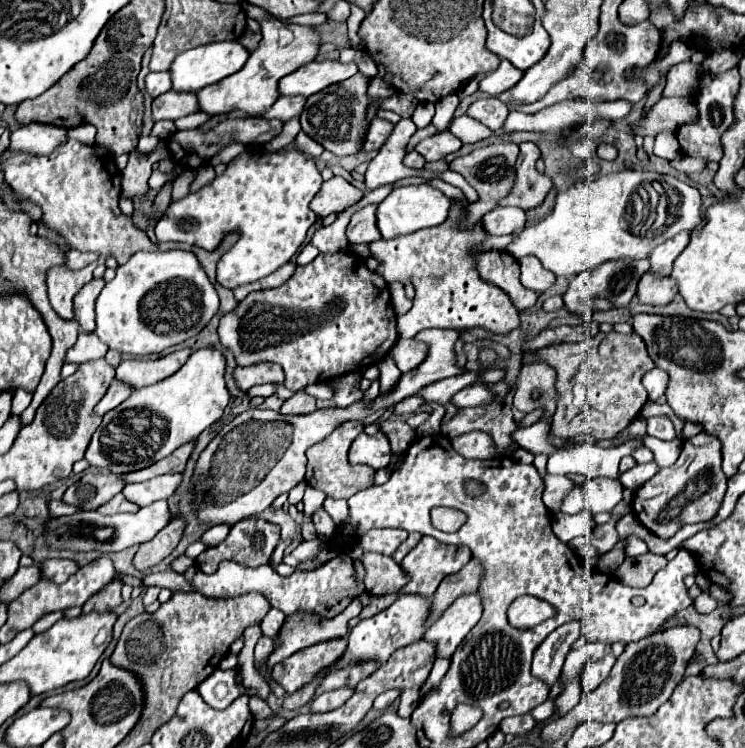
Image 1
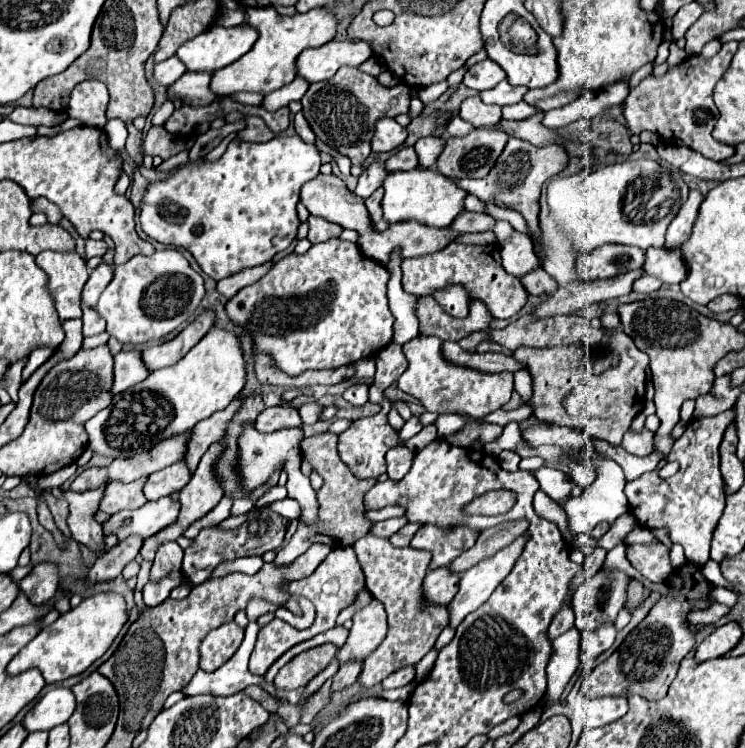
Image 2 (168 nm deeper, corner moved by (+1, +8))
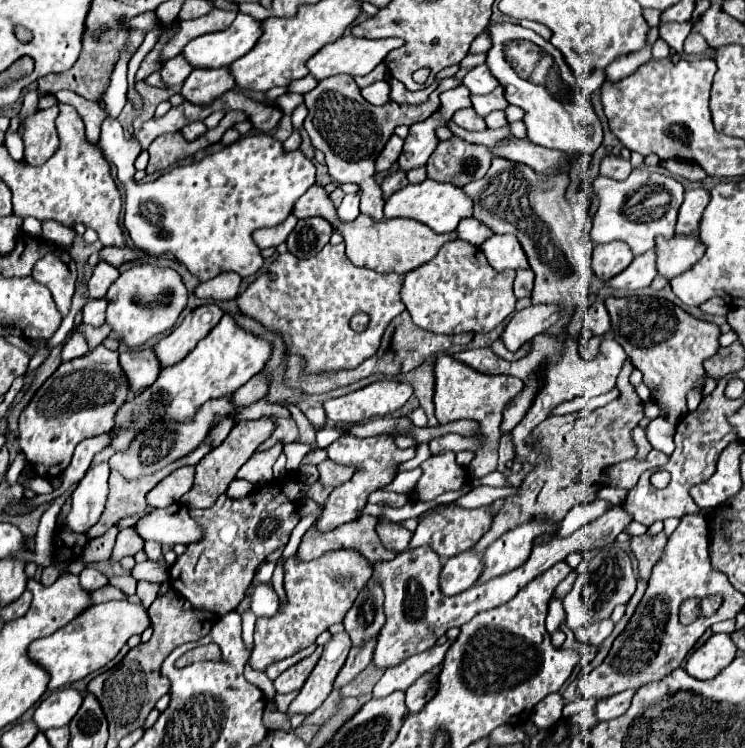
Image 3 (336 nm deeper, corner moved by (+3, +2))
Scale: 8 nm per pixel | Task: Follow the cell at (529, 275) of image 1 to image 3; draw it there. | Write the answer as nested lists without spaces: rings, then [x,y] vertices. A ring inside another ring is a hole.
[[[492,235],[480,247],[482,247],[488,263],[496,271],[528,269],[526,253],[522,251],[522,247],[514,235]]]

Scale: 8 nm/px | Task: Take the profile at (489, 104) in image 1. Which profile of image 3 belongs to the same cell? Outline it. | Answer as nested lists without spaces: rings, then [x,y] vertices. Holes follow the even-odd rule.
[[[466,107],[466,109],[456,111],[454,117],[452,117],[452,121],[454,121],[456,125],[468,129],[468,131],[484,131],[484,129],[486,129],[484,119],[482,119],[472,107]]]

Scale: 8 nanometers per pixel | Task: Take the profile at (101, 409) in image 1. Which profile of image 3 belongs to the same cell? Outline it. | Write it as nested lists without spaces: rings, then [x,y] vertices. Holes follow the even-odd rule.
[[[132,349],[120,353],[120,367],[128,379],[130,393],[152,385],[160,373],[160,363],[152,349]]]

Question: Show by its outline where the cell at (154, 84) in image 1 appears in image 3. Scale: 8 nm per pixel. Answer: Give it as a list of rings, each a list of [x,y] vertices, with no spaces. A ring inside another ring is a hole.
[[[180,55],[172,57],[172,61],[164,63],[164,67],[160,69],[162,83],[168,87],[180,87],[190,73],[192,73],[192,65]]]

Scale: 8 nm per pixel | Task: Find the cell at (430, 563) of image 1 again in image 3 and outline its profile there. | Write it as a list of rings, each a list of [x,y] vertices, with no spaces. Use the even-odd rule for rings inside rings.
[[[444,507],[428,517],[424,517],[418,523],[418,529],[414,531],[412,537],[412,549],[422,547],[422,545],[430,545],[442,559],[448,557],[456,557],[468,549],[472,549],[478,539],[490,529],[492,525],[492,515],[488,513],[488,507],[480,507],[480,509],[460,509],[460,507]]]

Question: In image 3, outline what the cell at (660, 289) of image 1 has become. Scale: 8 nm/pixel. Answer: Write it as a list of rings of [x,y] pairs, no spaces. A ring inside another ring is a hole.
[[[696,235],[690,237],[656,237],[656,269],[658,277],[672,281],[680,273],[688,271],[702,255],[704,245],[698,241]]]

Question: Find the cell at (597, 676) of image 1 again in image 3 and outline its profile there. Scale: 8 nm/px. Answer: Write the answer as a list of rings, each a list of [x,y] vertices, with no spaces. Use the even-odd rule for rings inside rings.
[[[604,619],[604,621],[592,623],[592,625],[580,627],[576,631],[576,637],[578,637],[578,641],[582,641],[586,645],[600,645],[612,633],[612,629],[614,629],[614,623],[610,619]]]

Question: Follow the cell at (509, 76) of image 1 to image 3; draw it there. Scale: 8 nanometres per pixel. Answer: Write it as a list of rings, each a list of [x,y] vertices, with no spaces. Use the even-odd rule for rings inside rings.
[[[478,65],[474,69],[470,69],[466,75],[464,75],[464,81],[462,81],[472,95],[484,95],[484,93],[490,93],[498,87],[498,81],[494,79],[494,75],[490,73],[490,69],[486,65]]]

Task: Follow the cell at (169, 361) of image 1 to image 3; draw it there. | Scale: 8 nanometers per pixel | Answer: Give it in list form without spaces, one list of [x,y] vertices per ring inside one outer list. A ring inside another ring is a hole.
[[[214,303],[194,309],[170,335],[166,335],[154,345],[160,367],[180,363],[198,345],[198,341],[204,339],[218,325],[222,315],[224,311]]]

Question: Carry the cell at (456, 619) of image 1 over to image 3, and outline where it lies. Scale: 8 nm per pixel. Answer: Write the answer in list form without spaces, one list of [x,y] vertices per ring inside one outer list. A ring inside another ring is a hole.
[[[528,521],[498,537],[482,555],[484,569],[476,585],[482,585],[492,577],[500,577],[504,573],[510,573],[510,569],[518,569],[520,565],[524,565],[524,561],[528,561],[530,557],[534,537],[544,533],[556,533],[556,527],[558,525],[548,525],[542,521]]]

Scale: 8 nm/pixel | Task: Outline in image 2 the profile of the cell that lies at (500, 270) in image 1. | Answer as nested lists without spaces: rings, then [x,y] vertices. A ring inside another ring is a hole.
[[[454,241],[438,253],[404,259],[400,267],[402,267],[402,289],[406,293],[414,297],[426,297],[426,295],[432,295],[434,291],[444,289],[446,285],[462,285],[468,297],[482,301],[494,319],[510,319],[524,307],[528,297],[520,279],[502,271],[496,243],[494,245],[464,245]]]

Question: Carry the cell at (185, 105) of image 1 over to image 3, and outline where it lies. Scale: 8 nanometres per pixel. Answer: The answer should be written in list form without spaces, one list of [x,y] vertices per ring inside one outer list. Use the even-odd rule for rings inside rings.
[[[224,67],[224,69],[194,69],[192,75],[184,81],[180,95],[186,101],[200,103],[200,99],[202,99],[202,105],[210,105],[212,99],[216,101],[216,97],[220,97],[228,89],[234,89],[234,79],[232,79],[228,67]]]

